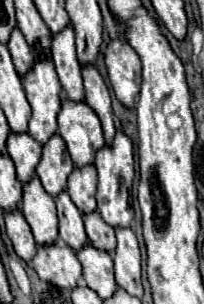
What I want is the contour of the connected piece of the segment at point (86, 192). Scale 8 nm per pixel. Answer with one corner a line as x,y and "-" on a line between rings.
87,165
87,167
81,167
81,169
75,167
75,171
69,175
67,193
81,213
97,211
95,191
97,191
97,171
95,171
95,167
93,165

